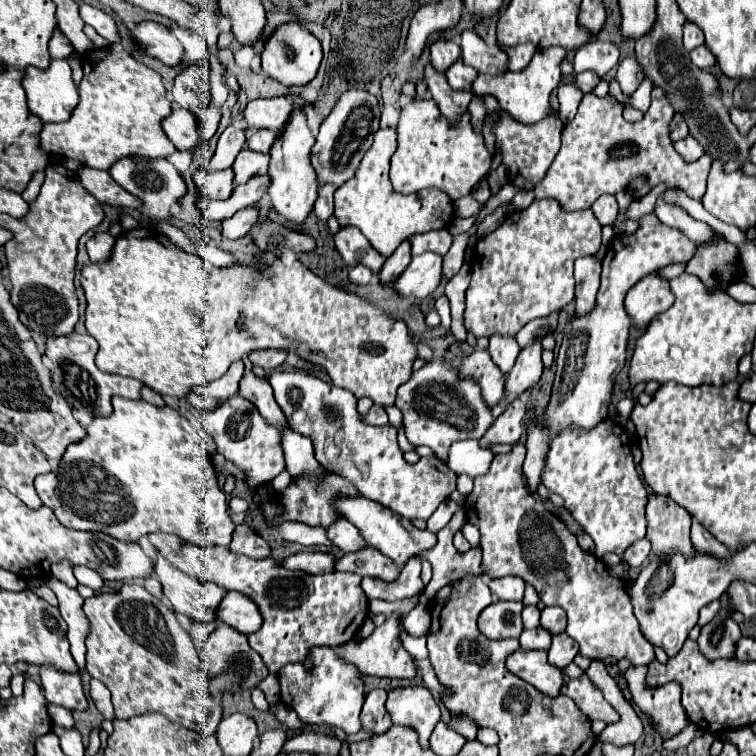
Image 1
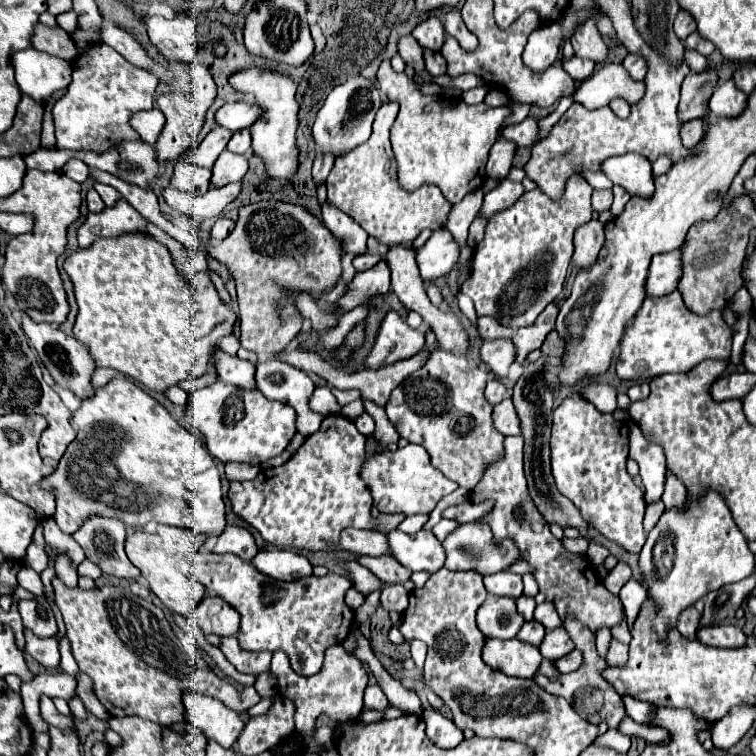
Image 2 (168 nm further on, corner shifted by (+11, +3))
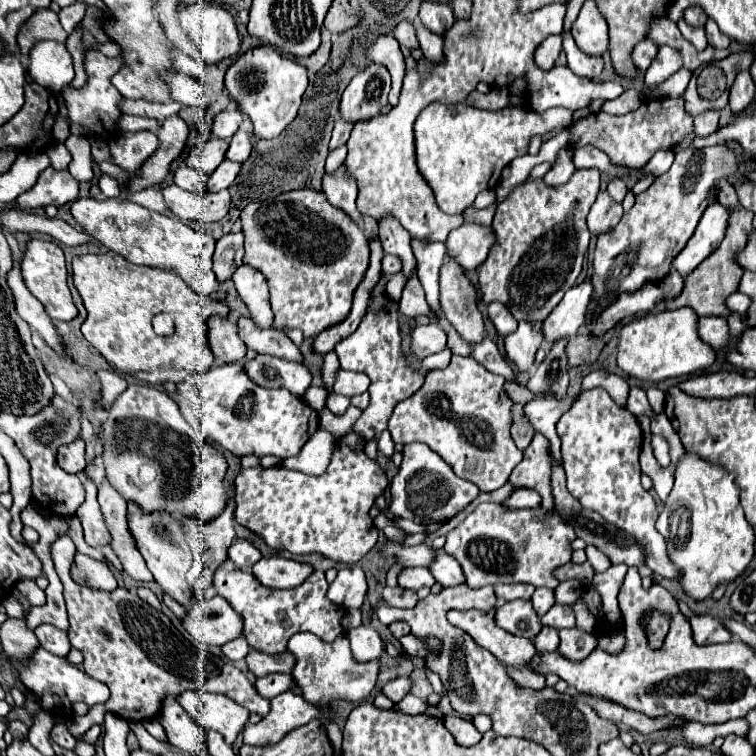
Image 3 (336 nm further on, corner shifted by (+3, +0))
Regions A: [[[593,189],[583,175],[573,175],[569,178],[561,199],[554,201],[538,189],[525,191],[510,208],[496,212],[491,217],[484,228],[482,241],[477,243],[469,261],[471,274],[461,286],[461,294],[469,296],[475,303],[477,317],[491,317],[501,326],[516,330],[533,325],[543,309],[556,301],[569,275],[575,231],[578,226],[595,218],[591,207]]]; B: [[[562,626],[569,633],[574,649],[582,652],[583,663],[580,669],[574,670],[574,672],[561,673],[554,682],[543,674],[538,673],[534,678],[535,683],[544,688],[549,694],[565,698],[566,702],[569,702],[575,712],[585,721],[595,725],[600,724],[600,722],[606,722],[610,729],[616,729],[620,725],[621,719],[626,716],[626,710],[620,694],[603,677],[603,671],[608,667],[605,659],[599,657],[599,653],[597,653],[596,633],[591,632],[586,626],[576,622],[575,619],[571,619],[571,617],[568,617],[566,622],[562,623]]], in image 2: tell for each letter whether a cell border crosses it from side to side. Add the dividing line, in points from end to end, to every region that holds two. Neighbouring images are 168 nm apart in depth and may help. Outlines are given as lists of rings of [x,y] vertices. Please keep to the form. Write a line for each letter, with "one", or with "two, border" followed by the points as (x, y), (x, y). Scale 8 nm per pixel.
A: one
B: one

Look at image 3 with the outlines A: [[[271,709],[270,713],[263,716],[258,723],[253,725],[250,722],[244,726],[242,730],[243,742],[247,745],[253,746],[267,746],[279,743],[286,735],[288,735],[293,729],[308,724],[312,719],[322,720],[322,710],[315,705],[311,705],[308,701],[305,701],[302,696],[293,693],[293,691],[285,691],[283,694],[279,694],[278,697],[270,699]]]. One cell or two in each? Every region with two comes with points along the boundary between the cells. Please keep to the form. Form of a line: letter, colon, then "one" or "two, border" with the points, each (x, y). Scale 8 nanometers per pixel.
A: one

